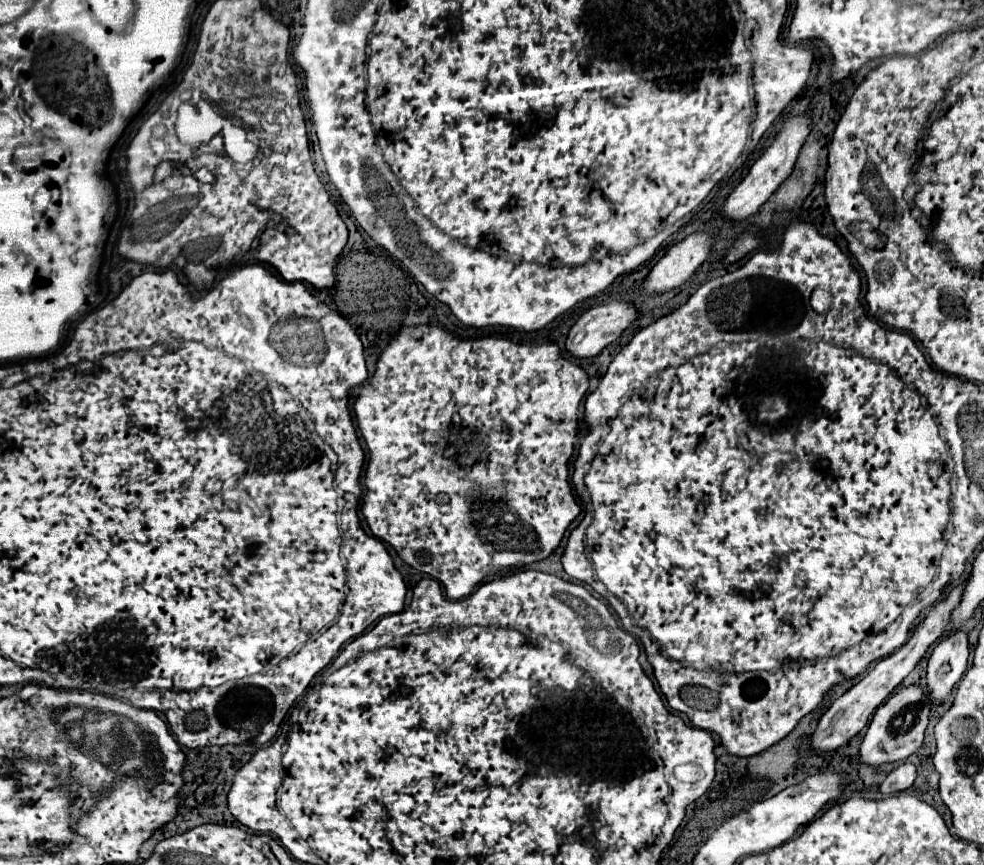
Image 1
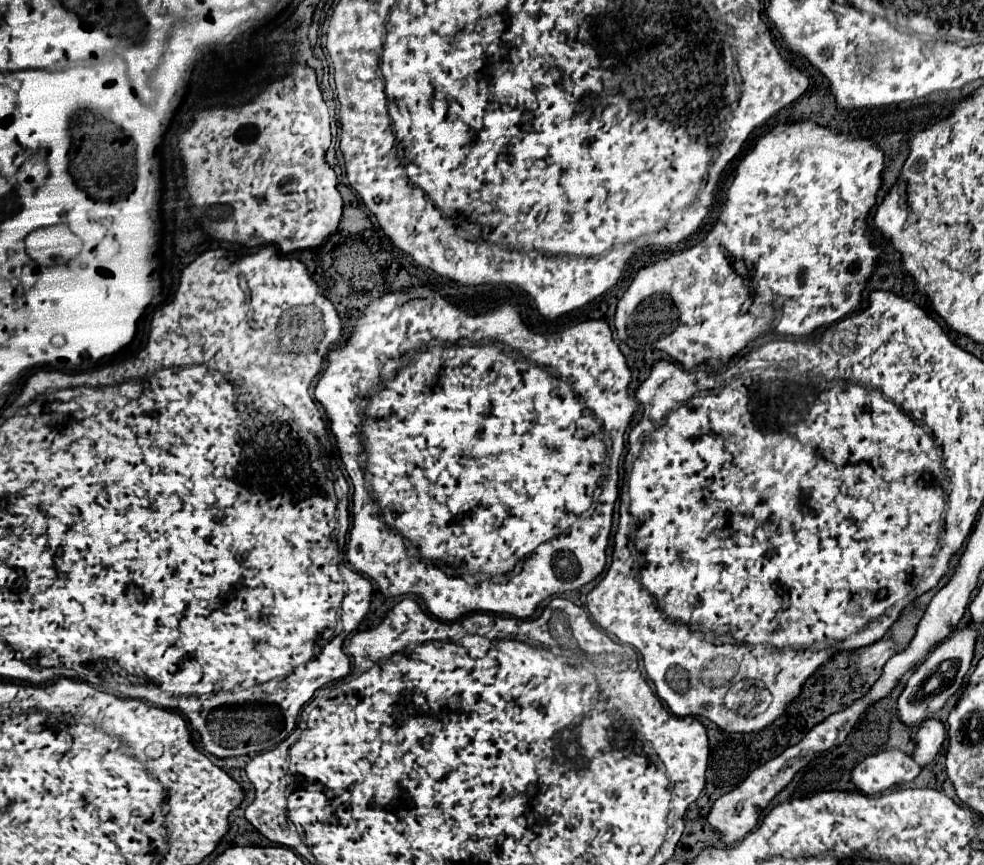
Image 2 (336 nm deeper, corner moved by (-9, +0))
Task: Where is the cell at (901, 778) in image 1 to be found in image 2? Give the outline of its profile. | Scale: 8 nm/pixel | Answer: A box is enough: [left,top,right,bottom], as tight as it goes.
[914,717,946,767]

